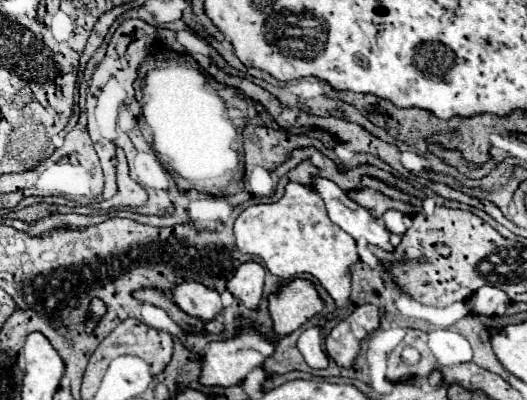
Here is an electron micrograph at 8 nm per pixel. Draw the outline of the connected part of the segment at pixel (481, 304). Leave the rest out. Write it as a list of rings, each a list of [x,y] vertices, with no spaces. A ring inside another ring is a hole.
[[[484,285],[476,297],[474,297],[474,307],[472,313],[474,315],[484,315],[484,317],[494,317],[494,311],[500,311],[502,307],[508,307],[508,299],[504,297],[504,291],[500,291],[498,287],[490,287]]]

